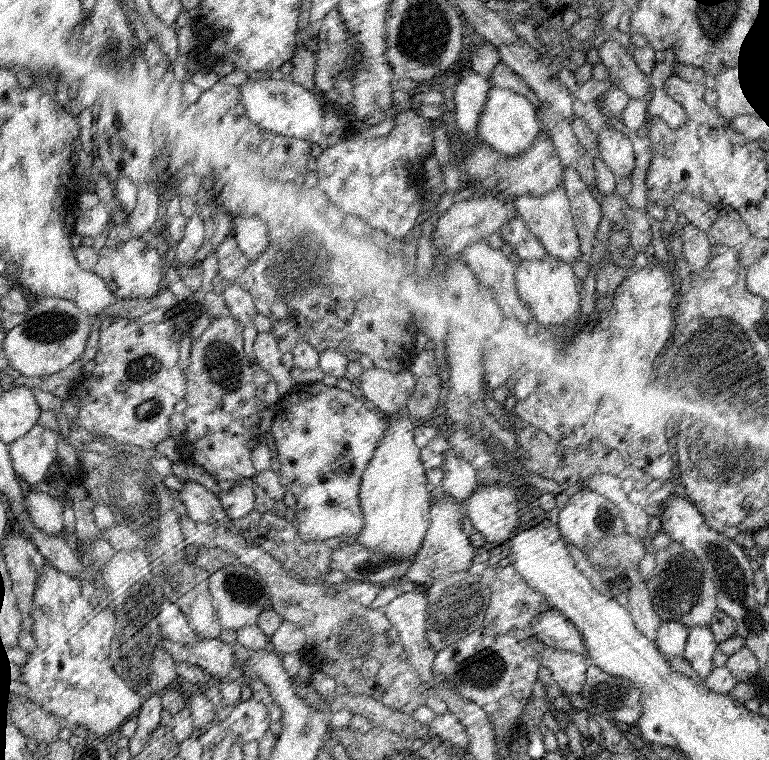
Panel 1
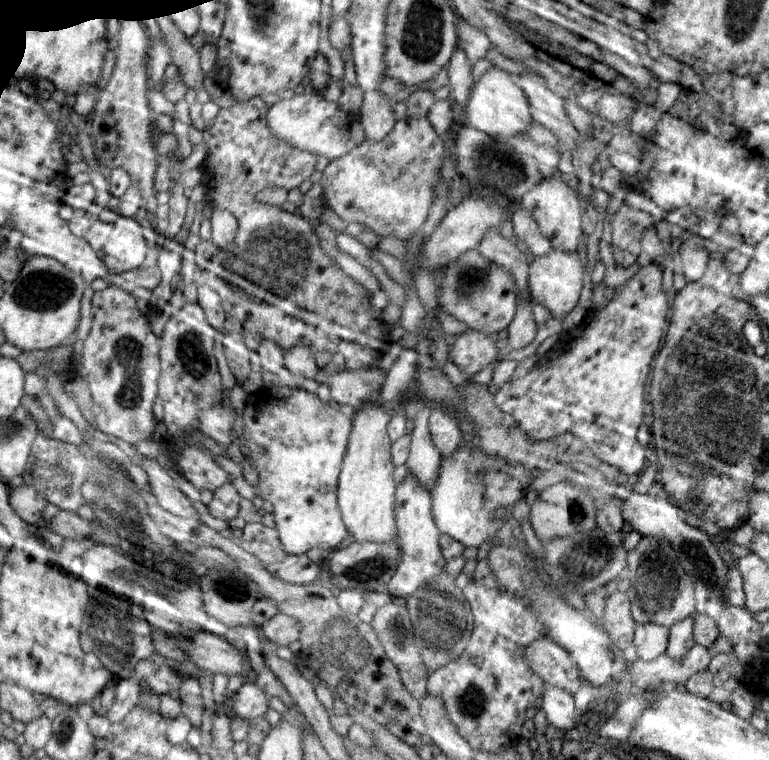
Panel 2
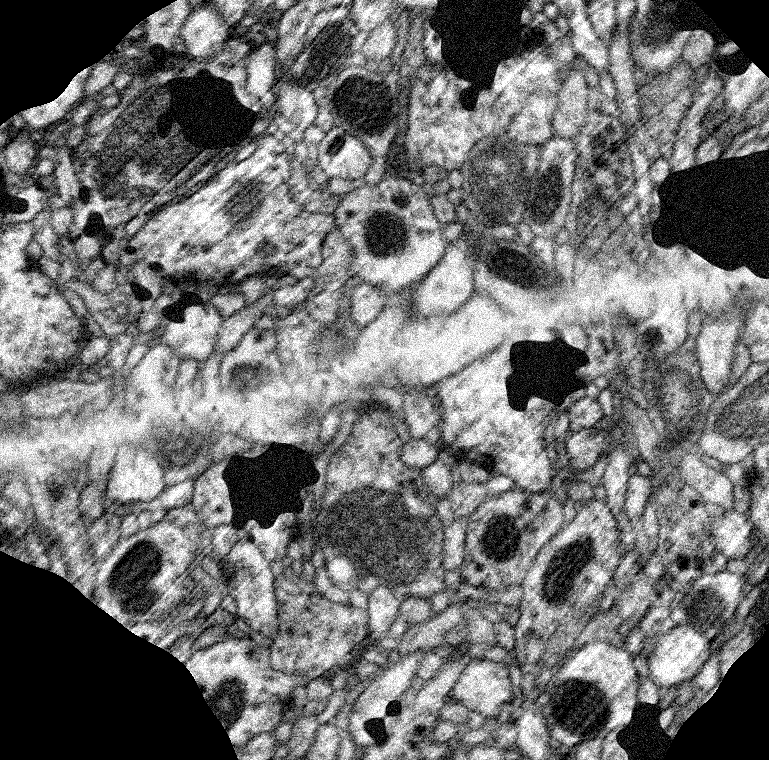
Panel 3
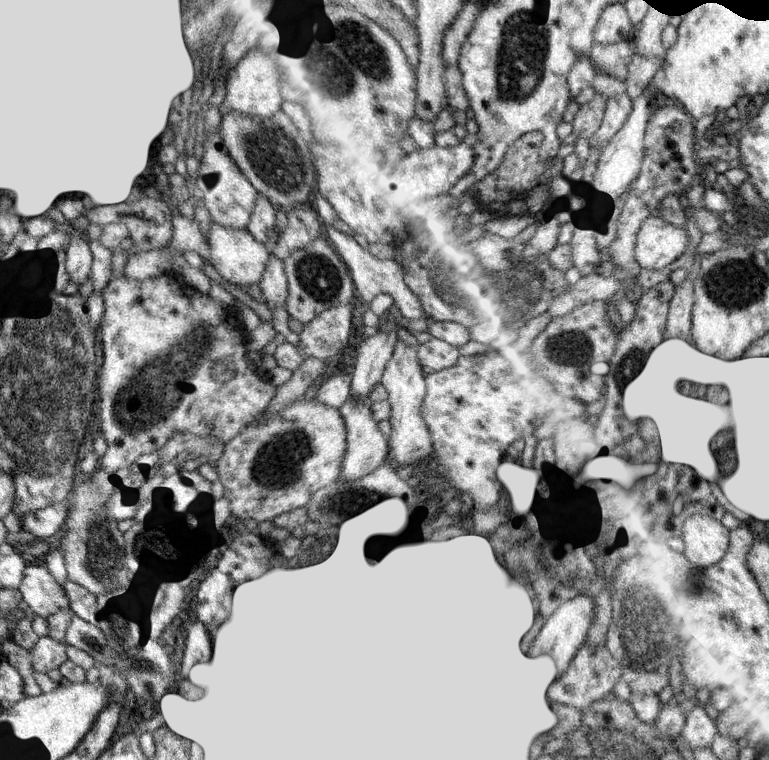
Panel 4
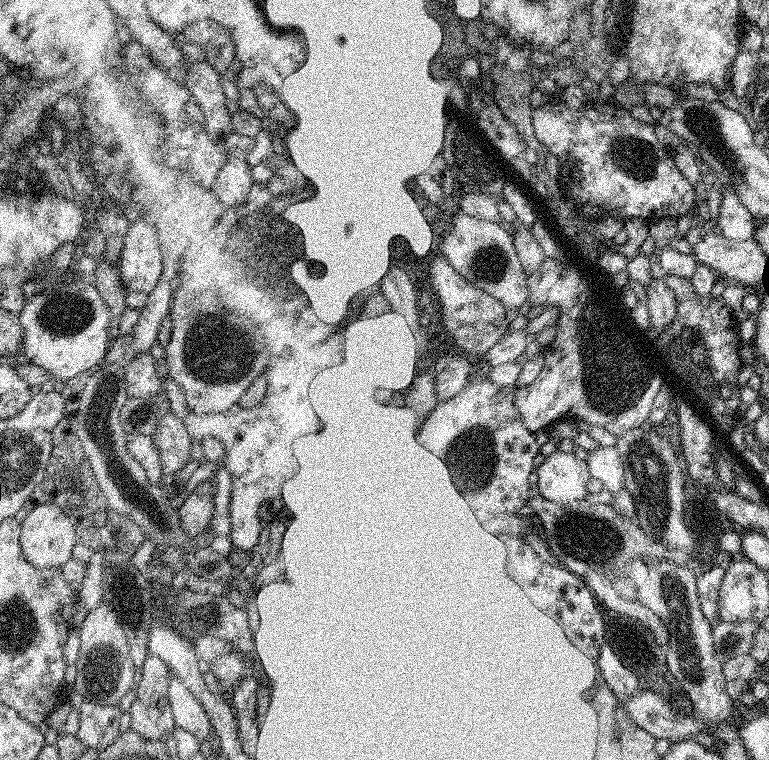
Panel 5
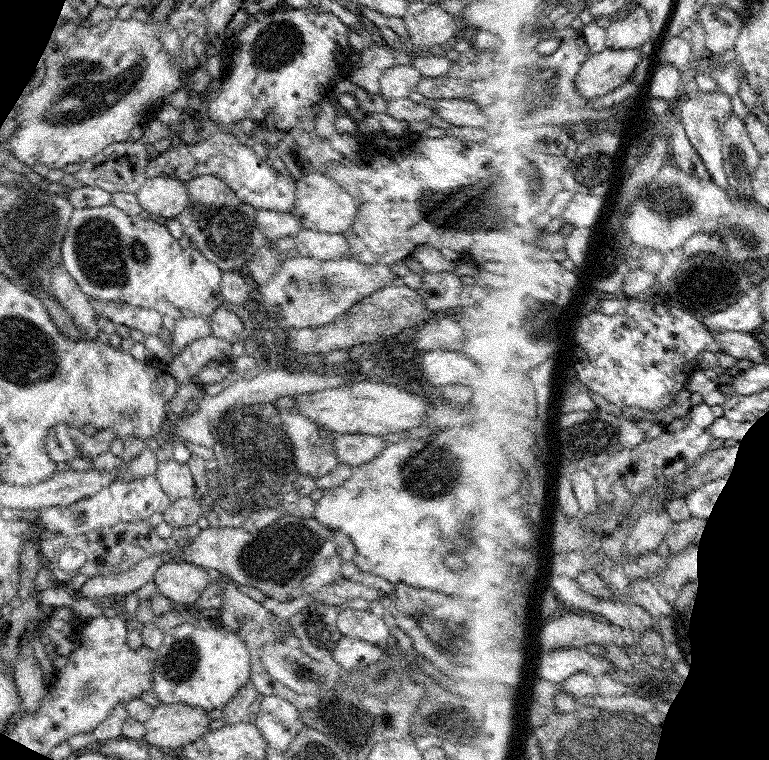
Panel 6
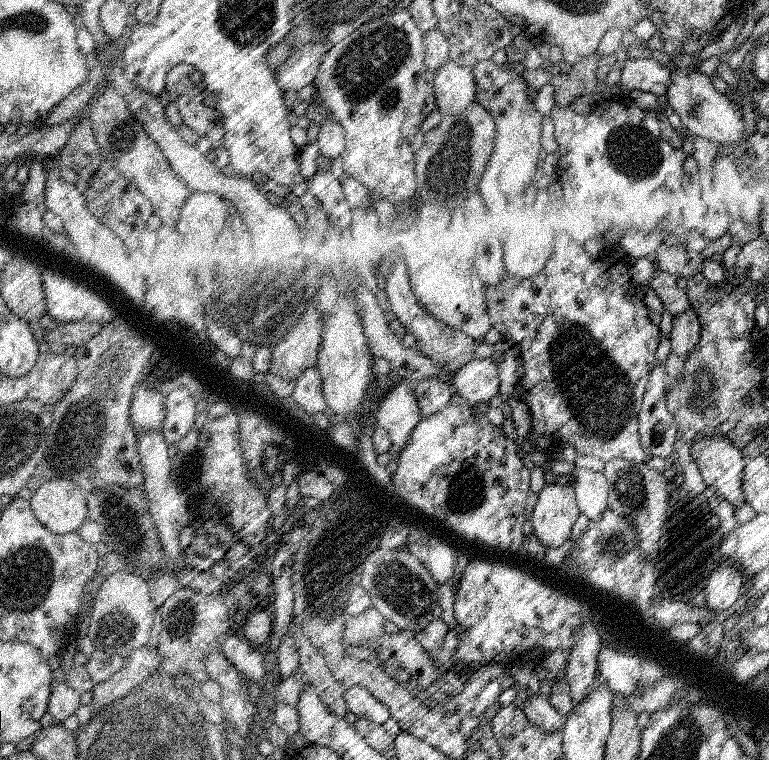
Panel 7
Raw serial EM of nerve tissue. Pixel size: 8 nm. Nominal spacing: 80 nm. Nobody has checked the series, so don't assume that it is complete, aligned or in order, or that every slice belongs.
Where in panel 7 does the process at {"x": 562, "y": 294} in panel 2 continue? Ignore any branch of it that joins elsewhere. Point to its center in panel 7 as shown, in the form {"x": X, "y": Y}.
{"x": 527, "y": 247}

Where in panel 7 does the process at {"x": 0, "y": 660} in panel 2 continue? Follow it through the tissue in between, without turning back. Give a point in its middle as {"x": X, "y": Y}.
{"x": 31, "y": 586}

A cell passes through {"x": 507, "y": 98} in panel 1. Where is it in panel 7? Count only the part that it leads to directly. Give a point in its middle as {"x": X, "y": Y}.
{"x": 454, "y": 88}

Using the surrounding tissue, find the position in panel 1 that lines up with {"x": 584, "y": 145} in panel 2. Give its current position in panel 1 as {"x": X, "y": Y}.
{"x": 576, "y": 146}

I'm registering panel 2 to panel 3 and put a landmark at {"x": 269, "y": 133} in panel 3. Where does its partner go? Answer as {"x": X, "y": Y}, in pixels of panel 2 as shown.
{"x": 639, "y": 470}

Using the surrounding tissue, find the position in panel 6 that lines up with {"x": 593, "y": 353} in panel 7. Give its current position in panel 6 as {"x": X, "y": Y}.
{"x": 458, "y": 194}

